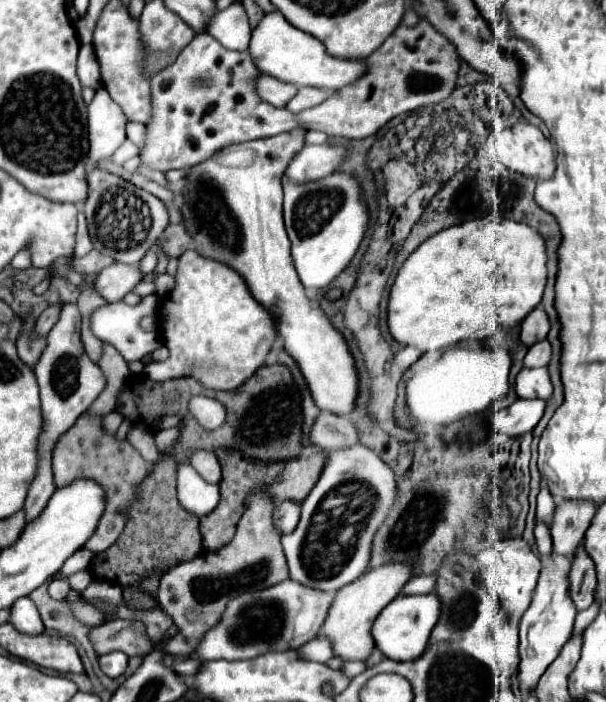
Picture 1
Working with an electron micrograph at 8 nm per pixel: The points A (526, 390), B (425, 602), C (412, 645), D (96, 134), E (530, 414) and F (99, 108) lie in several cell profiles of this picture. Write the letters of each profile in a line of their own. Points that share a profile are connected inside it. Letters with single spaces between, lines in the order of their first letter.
A
B C
D F
E

